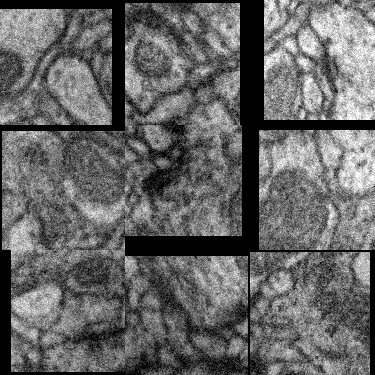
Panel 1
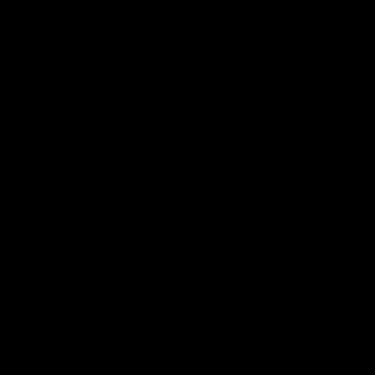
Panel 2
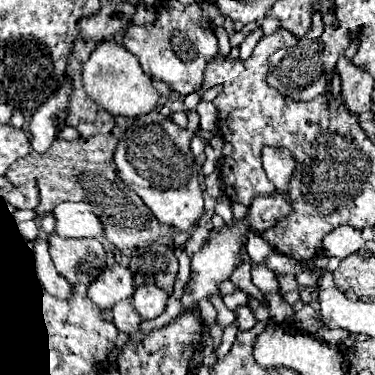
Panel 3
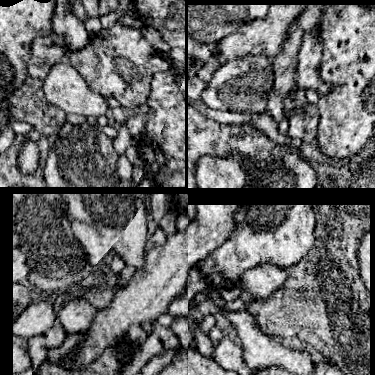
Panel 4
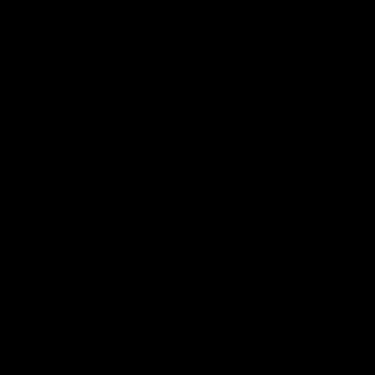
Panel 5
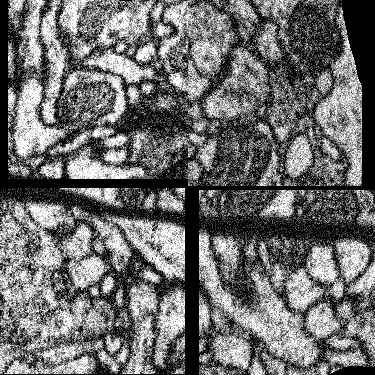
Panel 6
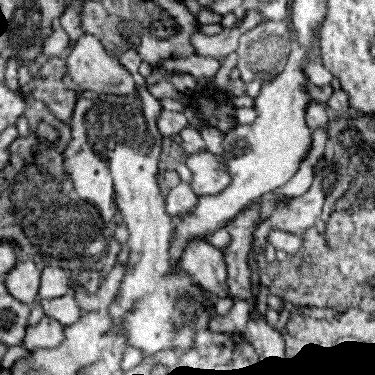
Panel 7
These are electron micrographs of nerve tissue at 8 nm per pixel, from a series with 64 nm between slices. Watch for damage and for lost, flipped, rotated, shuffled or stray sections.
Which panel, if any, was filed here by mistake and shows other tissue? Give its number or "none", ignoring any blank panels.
none

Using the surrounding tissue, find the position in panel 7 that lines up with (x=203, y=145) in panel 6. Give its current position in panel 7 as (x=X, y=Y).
(x=152, y=96)

